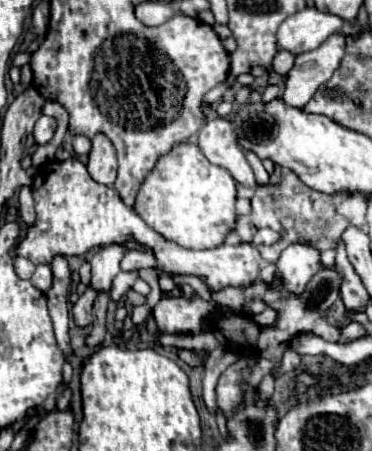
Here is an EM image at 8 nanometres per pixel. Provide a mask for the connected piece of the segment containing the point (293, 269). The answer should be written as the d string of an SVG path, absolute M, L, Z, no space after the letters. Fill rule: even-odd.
M308 241L292 243L276 261L276 277L282 279L292 293L302 293L306 281L310 281L310 277L322 267L320 255L322 253Z

